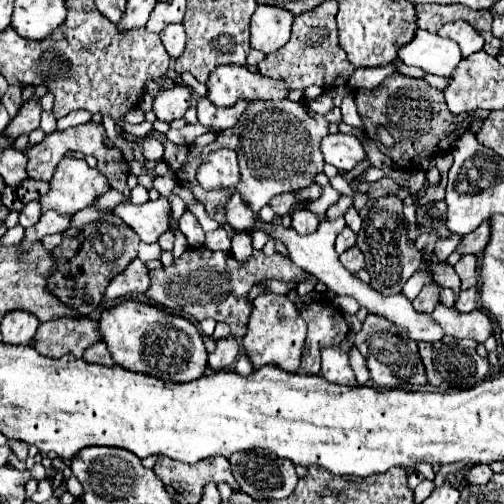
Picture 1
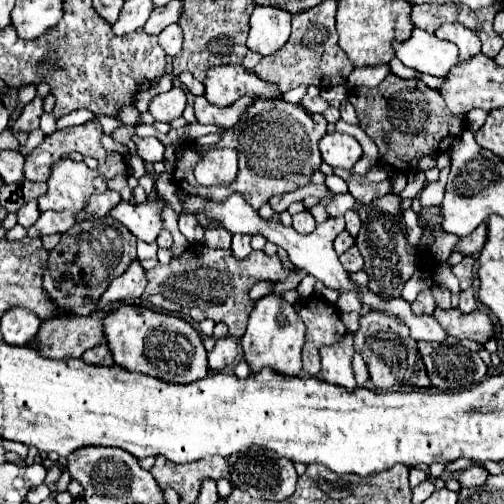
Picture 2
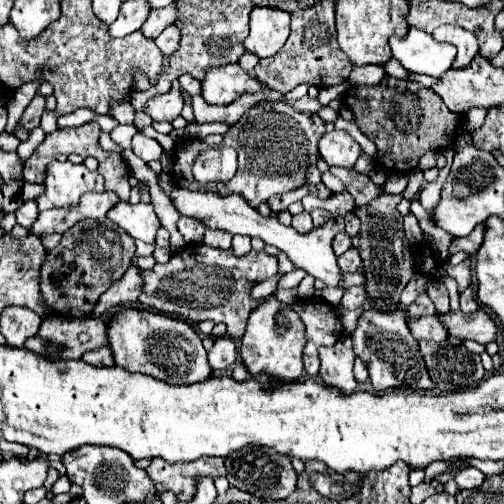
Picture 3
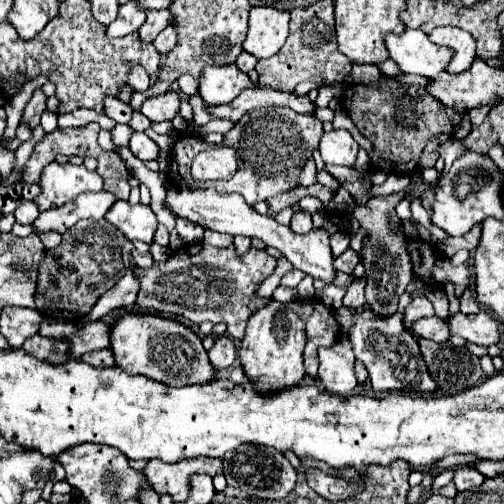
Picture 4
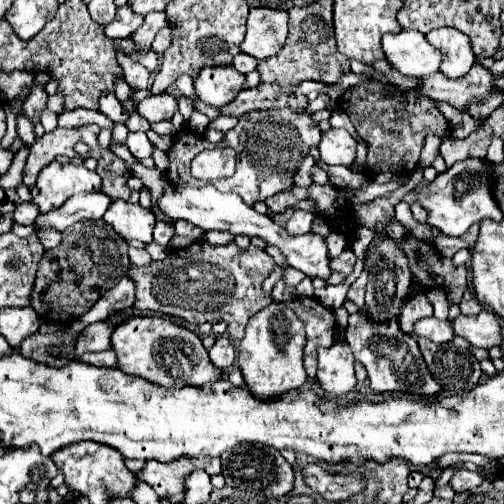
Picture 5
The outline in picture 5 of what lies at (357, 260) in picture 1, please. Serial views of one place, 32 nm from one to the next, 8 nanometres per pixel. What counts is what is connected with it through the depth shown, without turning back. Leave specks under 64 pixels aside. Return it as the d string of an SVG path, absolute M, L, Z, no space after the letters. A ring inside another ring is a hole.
M346 248L338 258L330 260L332 270L342 272L342 274L352 274L352 270L354 270L354 262L356 262L356 256L354 256L354 252L352 252L350 248Z

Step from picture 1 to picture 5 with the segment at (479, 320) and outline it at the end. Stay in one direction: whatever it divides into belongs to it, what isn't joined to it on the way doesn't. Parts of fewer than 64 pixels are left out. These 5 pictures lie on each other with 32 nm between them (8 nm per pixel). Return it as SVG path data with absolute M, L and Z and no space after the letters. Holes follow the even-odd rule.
M482 310L478 316L464 316L464 314L458 316L454 320L454 332L466 338L476 348L488 350L492 346L502 344L502 332L500 332L498 318L488 310Z

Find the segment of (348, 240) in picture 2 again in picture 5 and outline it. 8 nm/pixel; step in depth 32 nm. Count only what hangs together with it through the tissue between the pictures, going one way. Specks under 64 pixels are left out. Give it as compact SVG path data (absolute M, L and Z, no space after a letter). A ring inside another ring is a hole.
M330 232L326 238L326 244L328 244L328 256L336 258L336 256L340 256L342 250L346 250L348 240L346 240L346 236L342 236L338 232Z

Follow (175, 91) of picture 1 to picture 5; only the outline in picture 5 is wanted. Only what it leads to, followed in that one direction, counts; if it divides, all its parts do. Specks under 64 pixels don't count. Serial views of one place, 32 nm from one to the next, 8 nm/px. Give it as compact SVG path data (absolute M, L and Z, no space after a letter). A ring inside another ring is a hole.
M150 94L142 102L138 102L136 112L152 124L152 122L172 118L176 108L178 108L178 102L176 102L174 96L170 96L170 94L156 94L156 96Z

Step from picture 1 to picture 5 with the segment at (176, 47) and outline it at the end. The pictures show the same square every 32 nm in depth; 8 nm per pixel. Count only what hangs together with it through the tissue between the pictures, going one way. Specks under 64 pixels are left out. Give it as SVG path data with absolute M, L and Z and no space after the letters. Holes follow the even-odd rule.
M166 26L166 28L162 28L162 30L156 34L156 38L154 38L154 42L152 42L152 50L160 56L160 54L170 46L170 42L172 42L172 34L170 34L170 28Z

